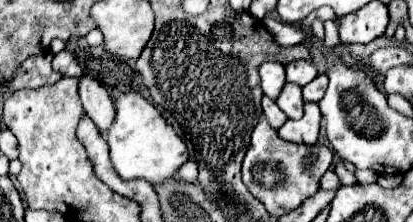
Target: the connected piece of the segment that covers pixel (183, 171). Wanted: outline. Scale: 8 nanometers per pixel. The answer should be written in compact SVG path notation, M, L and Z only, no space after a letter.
M187 160L179 170L177 176L185 182L197 182L197 162L195 160Z

